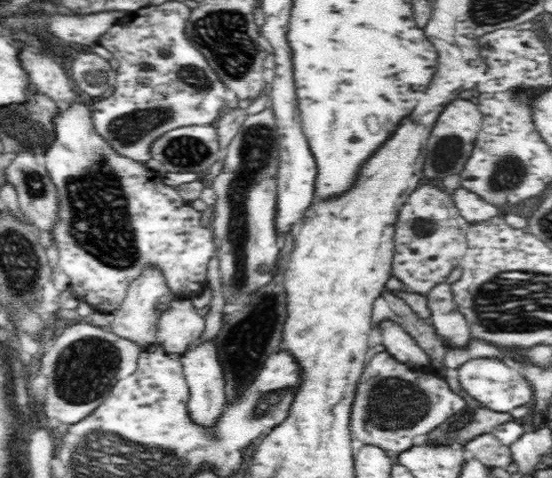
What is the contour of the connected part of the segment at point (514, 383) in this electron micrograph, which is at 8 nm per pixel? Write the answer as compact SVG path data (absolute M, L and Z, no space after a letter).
M473 358L463 363L455 372L458 372L462 388L481 405L493 411L509 413L515 407L527 405L534 399L534 391L531 391L531 386L523 375L515 367L505 365L499 358Z

